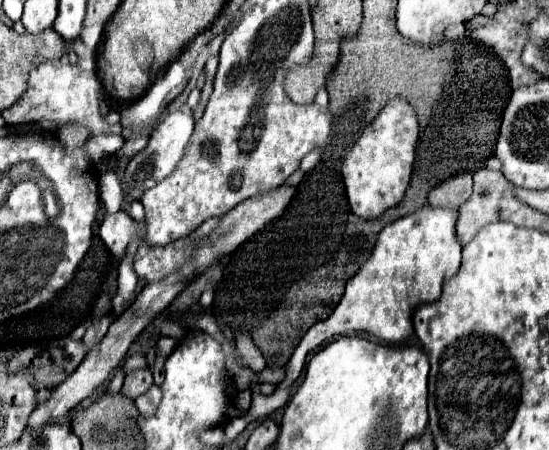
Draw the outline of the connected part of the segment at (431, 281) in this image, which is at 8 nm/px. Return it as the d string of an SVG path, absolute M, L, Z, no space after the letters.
M424 208L384 226L370 258L362 264L358 274L346 282L346 292L336 310L304 334L288 362L282 386L290 386L300 376L310 350L348 330L364 330L386 342L406 340L412 334L412 308L420 302L440 298L444 280L450 280L460 268L462 244L456 236L456 220L456 210Z

